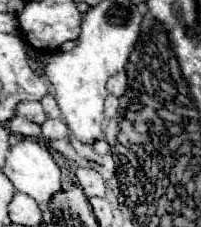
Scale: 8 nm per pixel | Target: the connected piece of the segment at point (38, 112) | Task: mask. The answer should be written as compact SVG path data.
M26 100L26 102L18 104L18 108L16 108L16 116L28 118L28 120L38 122L38 124L42 124L42 122L46 120L46 114L44 114L44 110L42 110L40 102L30 102L30 100Z

